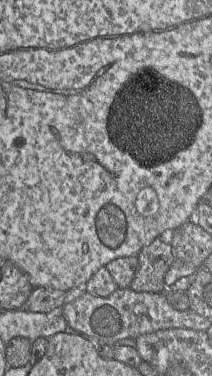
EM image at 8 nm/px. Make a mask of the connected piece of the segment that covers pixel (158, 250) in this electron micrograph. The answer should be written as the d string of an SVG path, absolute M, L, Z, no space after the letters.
M156 238L138 254L138 269L130 284L137 292L165 293L165 274L175 255L172 246Z

